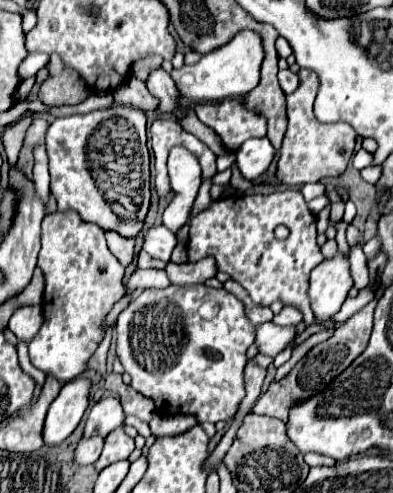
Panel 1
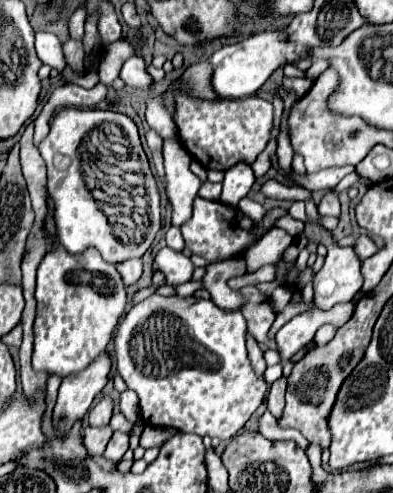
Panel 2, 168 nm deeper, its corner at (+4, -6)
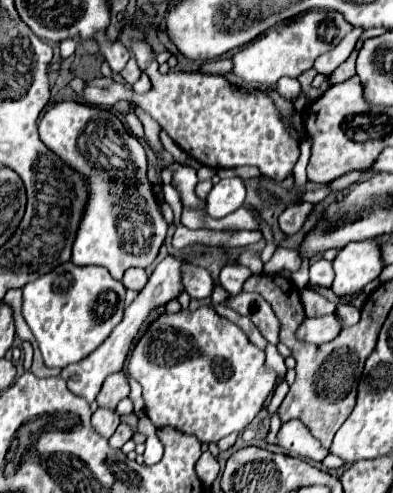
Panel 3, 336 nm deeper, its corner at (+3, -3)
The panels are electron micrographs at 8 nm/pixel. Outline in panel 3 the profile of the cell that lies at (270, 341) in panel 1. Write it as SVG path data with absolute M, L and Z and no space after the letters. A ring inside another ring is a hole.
M334 315L306 317L296 329L296 339L306 343L328 343L338 333L340 333L340 323L336 321Z

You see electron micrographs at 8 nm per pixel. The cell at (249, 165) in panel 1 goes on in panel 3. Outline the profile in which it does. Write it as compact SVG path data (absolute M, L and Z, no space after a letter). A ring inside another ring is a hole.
M240 177L222 179L218 185L212 187L210 195L206 197L208 215L214 219L222 219L244 205L246 187Z

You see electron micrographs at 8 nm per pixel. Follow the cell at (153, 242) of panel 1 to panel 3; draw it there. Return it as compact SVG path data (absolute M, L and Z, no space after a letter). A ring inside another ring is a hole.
M184 261L184 265L182 265L182 285L184 285L184 291L190 297L204 299L204 297L210 297L214 281L212 281L212 277L206 269Z

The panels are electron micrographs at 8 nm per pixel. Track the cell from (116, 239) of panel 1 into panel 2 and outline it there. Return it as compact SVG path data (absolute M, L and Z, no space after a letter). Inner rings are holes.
M125 260L125 262L117 264L117 270L119 270L125 286L131 286L131 284L135 284L141 278L143 262L141 260Z

